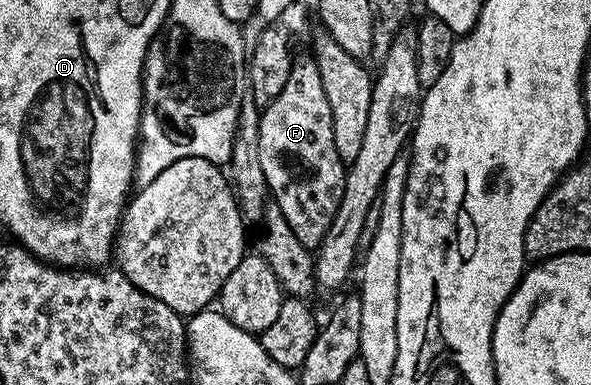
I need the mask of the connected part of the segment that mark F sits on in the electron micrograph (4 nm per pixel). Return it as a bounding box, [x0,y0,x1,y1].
[259,58,347,249]

